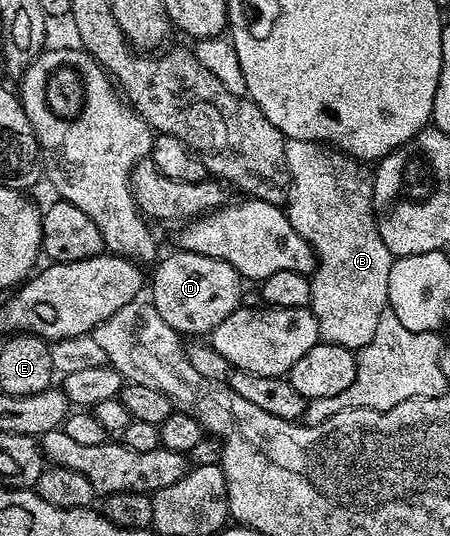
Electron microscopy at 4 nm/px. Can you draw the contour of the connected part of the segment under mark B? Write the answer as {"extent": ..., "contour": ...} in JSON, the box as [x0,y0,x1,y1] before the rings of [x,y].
{"extent":[284,140,396,350],"contour":[[[317,140],[286,141],[286,165],[290,171],[288,195],[284,211],[292,226],[314,247],[318,267],[310,276],[309,309],[319,323],[321,339],[328,344],[357,350],[372,342],[376,322],[388,311],[388,274],[396,257],[380,238],[378,221],[374,218],[374,178],[363,161],[356,160],[337,148]]]}

